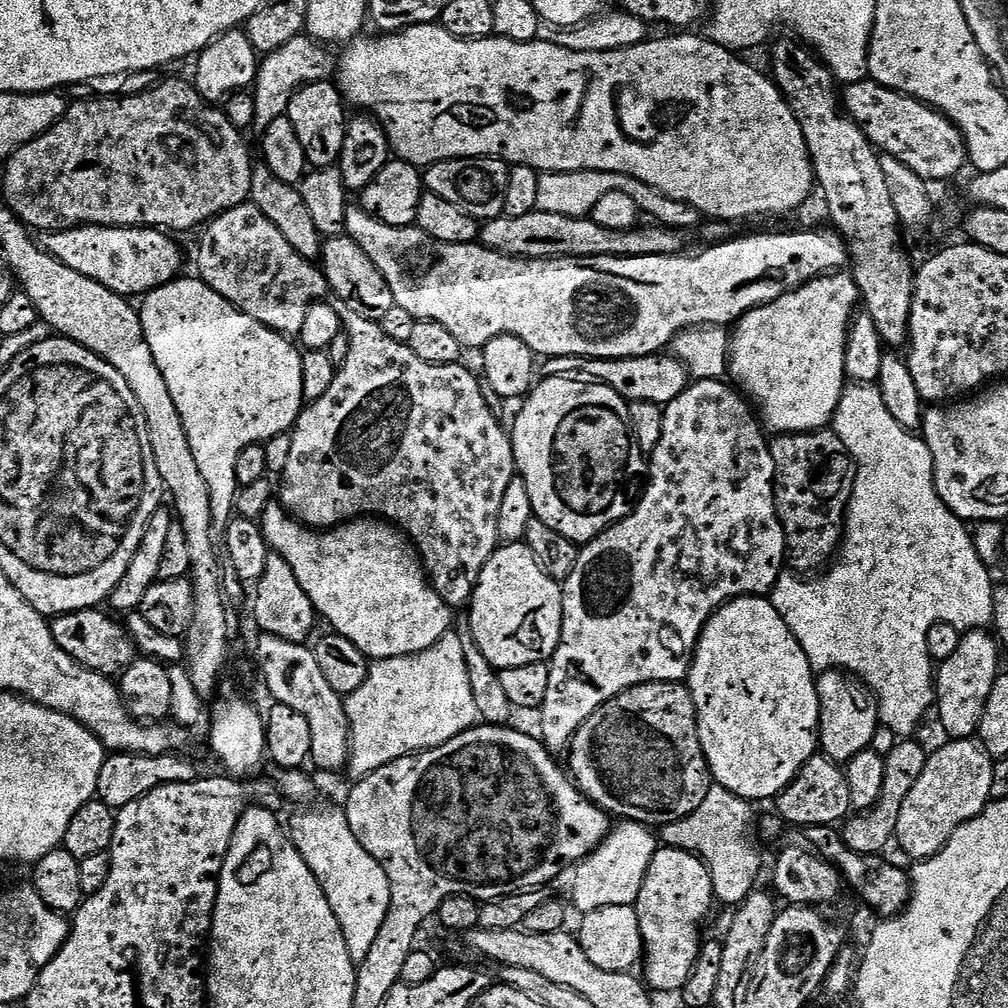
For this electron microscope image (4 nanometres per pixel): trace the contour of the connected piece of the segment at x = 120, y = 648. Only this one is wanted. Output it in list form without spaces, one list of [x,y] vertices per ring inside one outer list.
[[[94,607],[81,612],[66,612],[55,617],[50,624],[52,637],[58,647],[66,650],[66,654],[70,654],[70,658],[74,658],[82,666],[103,676],[116,678],[137,660],[138,651],[125,625],[107,611],[100,611],[104,610]]]

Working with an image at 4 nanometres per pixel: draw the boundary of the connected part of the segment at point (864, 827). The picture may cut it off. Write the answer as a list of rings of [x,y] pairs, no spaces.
[[[912,738],[901,739],[894,746],[894,750],[890,750],[890,754],[884,757],[886,782],[882,784],[882,798],[872,811],[853,815],[843,825],[844,847],[861,858],[876,856],[879,852],[887,850],[888,843],[891,845],[895,841],[898,818],[902,818],[902,802],[906,802],[910,790],[914,790],[918,778],[922,778],[930,755],[929,749],[924,749],[922,745],[915,744],[914,741],[916,740]]]

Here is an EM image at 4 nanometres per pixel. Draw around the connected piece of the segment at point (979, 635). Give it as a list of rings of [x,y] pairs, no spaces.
[[[969,629],[961,637],[958,650],[950,658],[941,661],[935,677],[936,713],[949,739],[973,739],[979,733],[986,702],[1001,671],[1000,655],[1002,649],[999,641],[991,631]]]

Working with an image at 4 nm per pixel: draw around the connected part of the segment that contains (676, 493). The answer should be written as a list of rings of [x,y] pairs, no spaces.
[[[723,379],[697,380],[689,383],[688,389],[678,398],[674,398],[674,402],[667,404],[664,408],[662,438],[656,449],[650,453],[652,477],[648,480],[648,489],[645,490],[640,505],[633,510],[632,516],[626,517],[625,520],[617,519],[599,536],[583,545],[578,562],[574,566],[574,574],[570,574],[570,578],[563,581],[564,617],[560,644],[550,661],[550,686],[546,686],[546,698],[538,709],[538,736],[543,740],[545,748],[553,754],[567,753],[582,722],[586,722],[586,718],[590,718],[590,714],[594,714],[594,710],[601,708],[607,700],[622,694],[628,688],[636,688],[639,684],[687,681],[688,671],[692,669],[692,662],[696,659],[700,635],[707,627],[708,620],[724,604],[737,600],[740,596],[767,597],[785,571],[786,545],[784,531],[776,513],[776,463],[772,457],[772,445],[769,437],[764,437],[765,429],[753,405],[731,383],[724,383]]]

